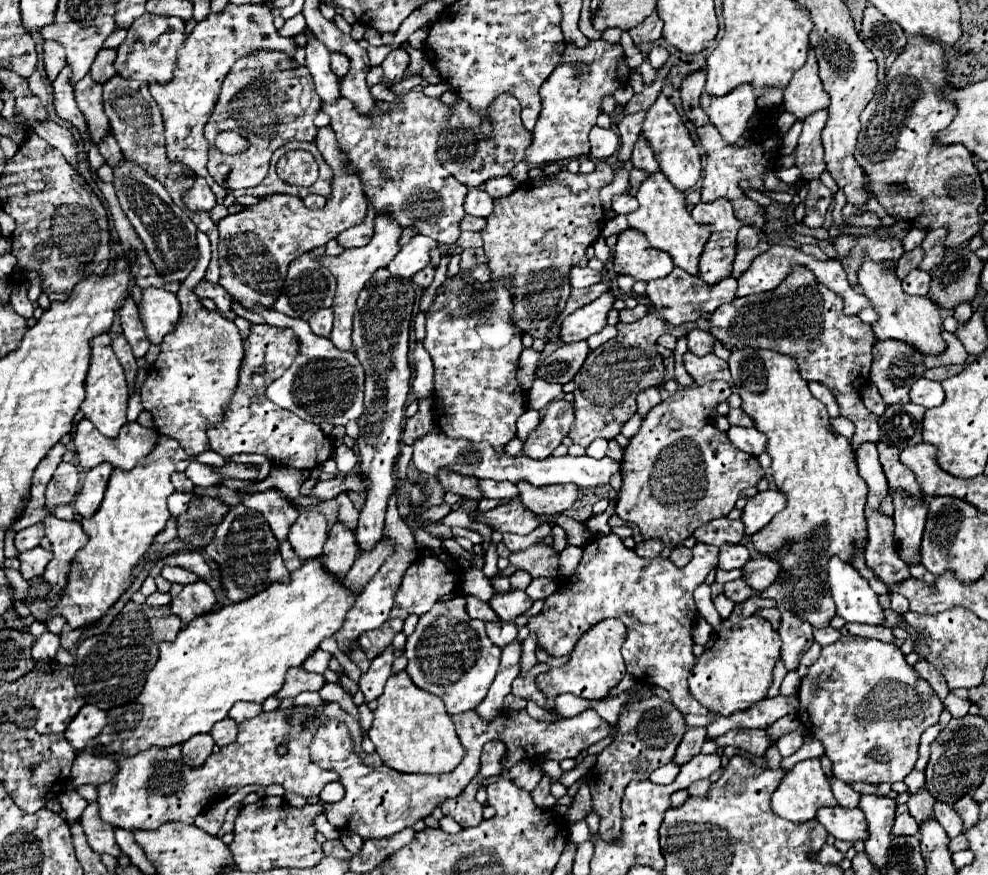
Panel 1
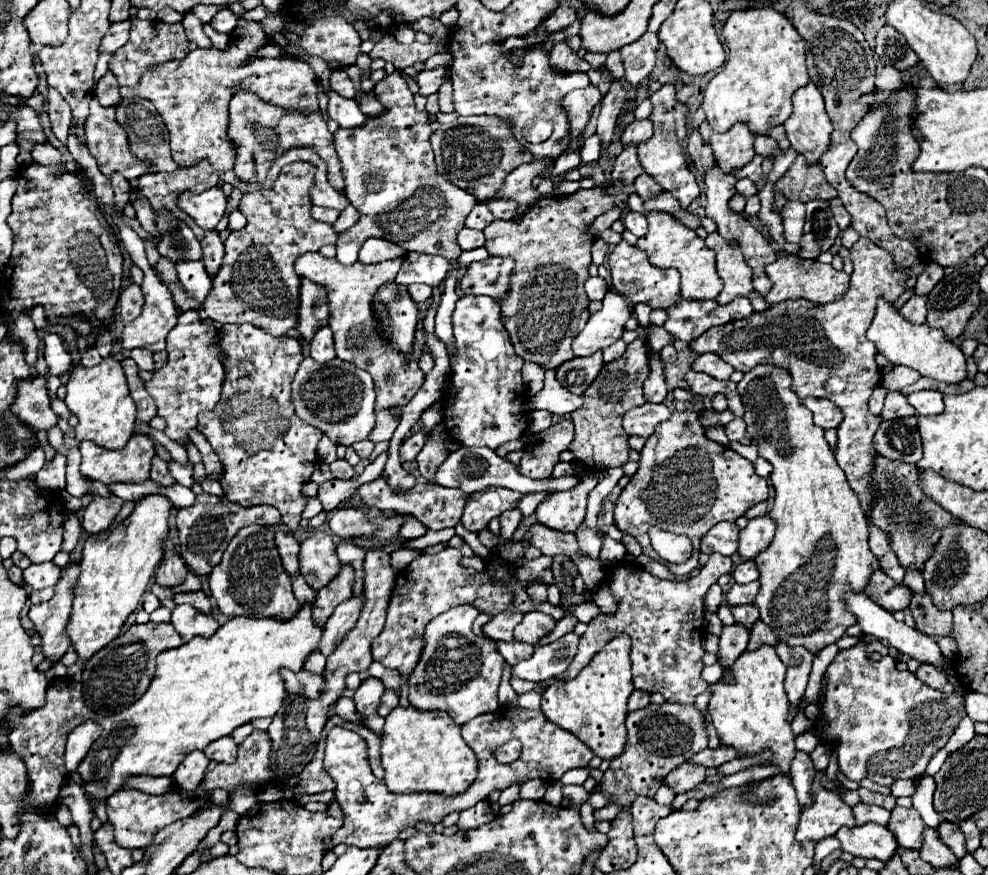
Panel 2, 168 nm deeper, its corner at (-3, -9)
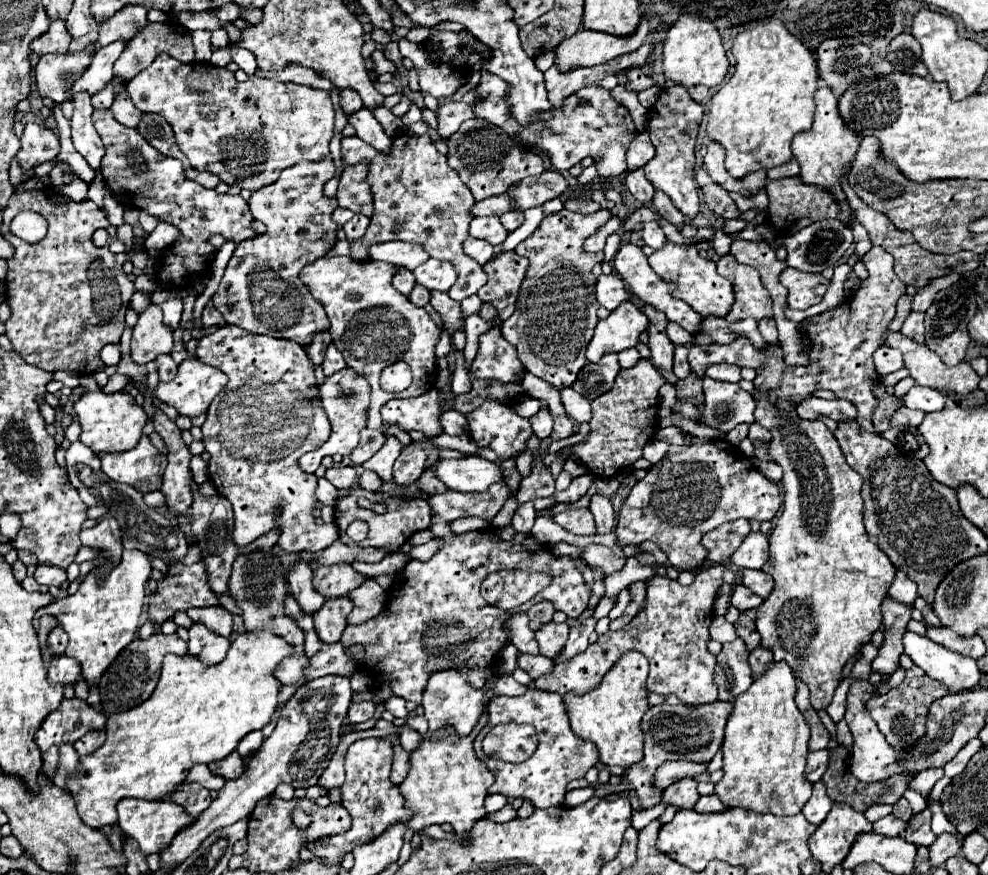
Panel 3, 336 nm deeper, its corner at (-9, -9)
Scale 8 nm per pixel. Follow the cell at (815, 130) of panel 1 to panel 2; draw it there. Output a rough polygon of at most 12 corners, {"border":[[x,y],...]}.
{"border":[[803,155],[773,185],[789,201],[831,201],[837,191]]}

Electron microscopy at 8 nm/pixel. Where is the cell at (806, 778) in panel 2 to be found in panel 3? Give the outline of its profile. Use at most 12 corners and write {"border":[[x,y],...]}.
{"border":[[823,781],[813,783],[813,795],[801,813],[819,825],[833,801],[827,797]]}

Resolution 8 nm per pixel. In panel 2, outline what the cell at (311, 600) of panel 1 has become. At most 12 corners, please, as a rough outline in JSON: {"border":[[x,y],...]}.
{"border":[[311,605],[233,617],[163,651],[99,719],[77,773],[95,811],[133,775],[273,717],[281,667],[323,635]]}

